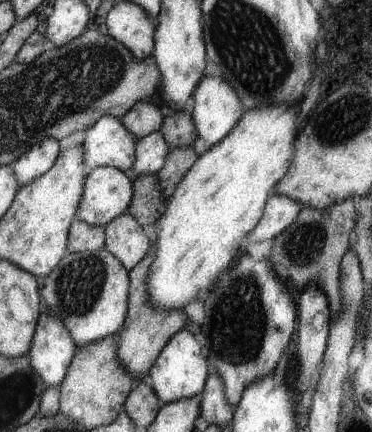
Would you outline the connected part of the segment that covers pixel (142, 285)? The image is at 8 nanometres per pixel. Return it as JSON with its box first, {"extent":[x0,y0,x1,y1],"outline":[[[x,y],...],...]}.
{"extent":[116,252,188,382],"outline":[[[150,252],[129,271],[129,313],[125,319],[125,326],[122,326],[116,335],[116,338],[120,339],[118,362],[132,378],[137,378],[138,382],[149,373],[162,350],[169,345],[169,342],[176,336],[176,332],[179,332],[180,328],[184,328],[184,324],[188,320],[184,310],[174,310],[174,312],[166,310],[164,312],[164,310],[154,310],[154,306],[150,306],[148,283],[150,266],[153,265],[152,260],[154,260],[154,254]]]}

